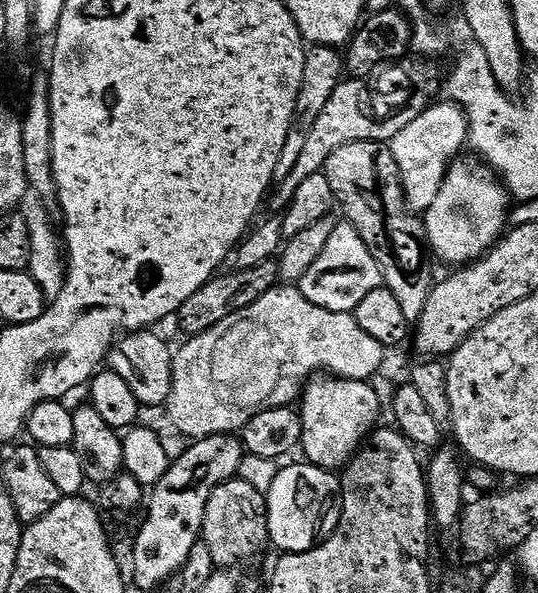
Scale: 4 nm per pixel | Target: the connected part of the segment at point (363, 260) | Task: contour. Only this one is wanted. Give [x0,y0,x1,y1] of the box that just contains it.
[297,220,384,314]

